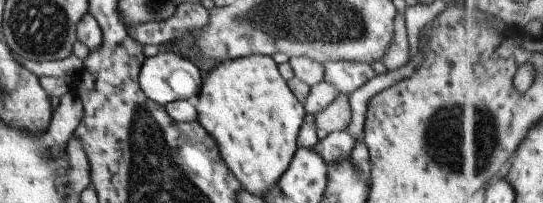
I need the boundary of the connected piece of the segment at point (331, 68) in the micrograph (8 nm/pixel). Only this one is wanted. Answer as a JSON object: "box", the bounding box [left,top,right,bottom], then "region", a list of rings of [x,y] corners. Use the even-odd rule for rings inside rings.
{"box":[323,61,376,95],"region":[[[325,61],[323,81],[332,85],[335,93],[348,95],[376,74],[367,63],[349,61]]]}

